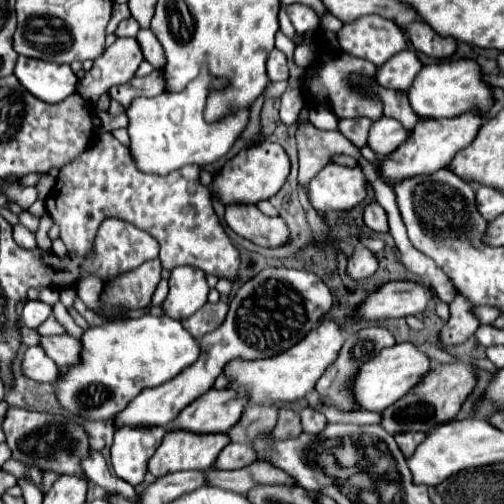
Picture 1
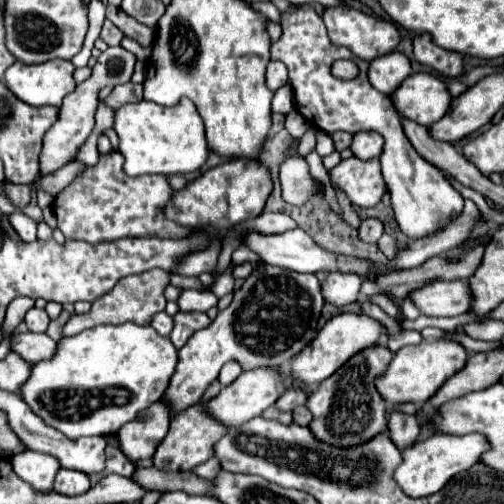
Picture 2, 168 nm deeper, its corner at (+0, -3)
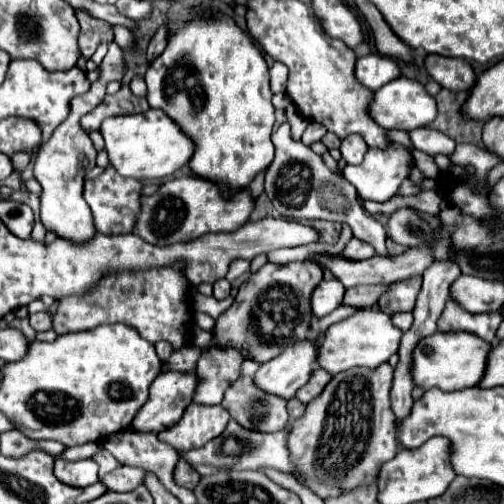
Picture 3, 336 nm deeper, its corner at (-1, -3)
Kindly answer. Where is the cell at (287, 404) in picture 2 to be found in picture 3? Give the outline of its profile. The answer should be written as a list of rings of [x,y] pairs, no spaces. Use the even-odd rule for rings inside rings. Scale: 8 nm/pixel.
[[[316,368],[314,374],[312,374],[312,378],[310,378],[310,382],[298,390],[296,398],[298,398],[302,404],[308,404],[310,400],[314,400],[314,398],[326,388],[326,384],[328,384],[330,380],[332,380],[332,374],[324,372],[322,368]]]

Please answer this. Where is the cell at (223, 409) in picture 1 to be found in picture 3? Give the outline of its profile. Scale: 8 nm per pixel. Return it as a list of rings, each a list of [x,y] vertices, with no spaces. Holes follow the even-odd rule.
[[[314,342],[294,344],[274,360],[264,362],[260,366],[254,376],[256,386],[288,400],[298,392],[298,388],[302,388],[310,380],[312,364],[316,360],[318,348]]]

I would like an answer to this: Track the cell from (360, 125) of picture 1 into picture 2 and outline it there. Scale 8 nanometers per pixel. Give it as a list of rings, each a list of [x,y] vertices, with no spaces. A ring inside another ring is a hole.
[[[335,132],[335,134],[331,134],[331,138],[333,138],[333,142],[335,142],[335,148],[341,152],[341,150],[345,150],[345,148],[351,146],[353,134],[351,134],[351,132]]]

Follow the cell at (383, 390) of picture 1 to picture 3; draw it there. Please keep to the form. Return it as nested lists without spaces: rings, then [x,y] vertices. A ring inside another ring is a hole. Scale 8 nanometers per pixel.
[[[434,332],[432,336],[422,338],[414,350],[414,384],[422,386],[424,390],[440,388],[446,392],[478,386],[486,370],[490,348],[490,342],[480,340],[480,336],[472,332]]]

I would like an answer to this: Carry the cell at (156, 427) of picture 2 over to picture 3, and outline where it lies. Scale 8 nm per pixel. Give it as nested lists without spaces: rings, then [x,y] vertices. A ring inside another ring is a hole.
[[[164,372],[164,374],[160,374],[150,386],[148,404],[144,404],[144,408],[140,408],[140,412],[132,420],[134,430],[138,430],[138,432],[162,432],[162,430],[174,426],[180,420],[184,408],[192,402],[196,386],[198,386],[196,372]]]

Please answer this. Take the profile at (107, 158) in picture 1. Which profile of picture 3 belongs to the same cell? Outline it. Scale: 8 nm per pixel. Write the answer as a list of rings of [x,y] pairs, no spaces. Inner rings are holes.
[[[108,166],[98,178],[86,180],[84,200],[94,214],[94,226],[104,234],[128,234],[134,228],[136,216],[140,214],[140,182],[120,176],[112,166]]]

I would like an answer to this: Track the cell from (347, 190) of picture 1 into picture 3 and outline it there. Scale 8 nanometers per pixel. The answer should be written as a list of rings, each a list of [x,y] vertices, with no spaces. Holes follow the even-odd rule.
[[[392,142],[384,150],[382,148],[370,148],[366,152],[364,162],[358,164],[358,166],[346,166],[344,172],[342,172],[342,176],[358,190],[358,194],[360,194],[362,200],[386,202],[386,200],[390,200],[396,194],[396,190],[402,184],[402,180],[408,178],[410,168],[412,168],[410,158],[412,158],[412,152],[406,146]]]

